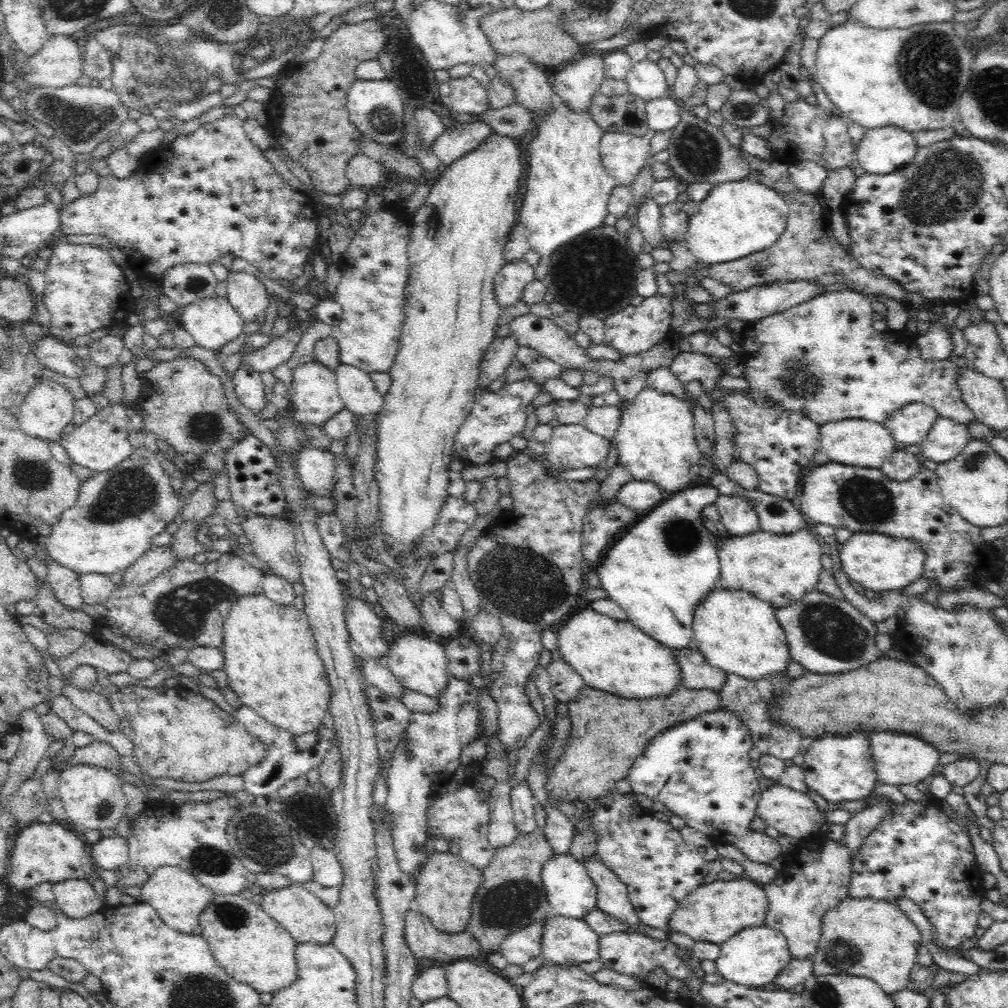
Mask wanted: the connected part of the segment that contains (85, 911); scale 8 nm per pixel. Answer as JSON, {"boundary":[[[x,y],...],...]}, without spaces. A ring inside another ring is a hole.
{"boundary":[[[68,878],[52,885],[58,908],[70,918],[84,918],[104,906],[92,887],[92,880]]]}

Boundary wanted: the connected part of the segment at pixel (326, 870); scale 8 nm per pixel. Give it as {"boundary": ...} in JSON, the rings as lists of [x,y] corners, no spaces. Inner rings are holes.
{"boundary":[[[315,846],[310,850],[312,863],[312,878],[326,888],[340,886],[343,880],[343,872],[340,861],[334,855],[334,850]]]}

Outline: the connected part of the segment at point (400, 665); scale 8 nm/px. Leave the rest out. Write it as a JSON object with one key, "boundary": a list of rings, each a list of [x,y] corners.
{"boundary":[[[402,631],[396,634],[395,639],[389,643],[388,652],[379,661],[392,671],[392,674],[404,688],[432,698],[436,698],[448,682],[449,672],[446,668],[447,656],[444,647],[414,631]]]}

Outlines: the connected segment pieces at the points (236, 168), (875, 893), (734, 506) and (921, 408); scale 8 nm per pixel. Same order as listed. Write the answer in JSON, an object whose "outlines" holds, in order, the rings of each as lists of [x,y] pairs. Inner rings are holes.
{"outlines":[[[[230,114],[216,120],[215,122],[200,126],[194,133],[176,136],[174,140],[161,149],[151,150],[146,155],[142,155],[139,160],[138,168],[128,178],[119,179],[114,175],[102,177],[99,181],[98,190],[91,195],[82,195],[61,209],[59,235],[76,236],[76,234],[102,234],[110,240],[116,242],[117,248],[122,250],[128,257],[129,267],[136,273],[136,276],[143,278],[146,282],[149,280],[160,281],[162,274],[172,266],[197,263],[208,265],[211,262],[218,261],[224,255],[232,253],[236,258],[246,261],[255,266],[276,282],[290,284],[304,272],[304,266],[309,262],[311,253],[314,253],[316,244],[318,244],[318,220],[322,217],[317,207],[317,200],[314,195],[308,191],[302,192],[289,185],[276,170],[268,159],[264,156],[264,151],[252,144],[252,141],[246,136],[242,120],[236,115]]],[[[888,799],[888,808],[886,808],[886,816],[884,816],[884,820],[880,822],[880,826],[877,826],[876,829],[868,834],[861,844],[860,852],[852,858],[852,872],[850,874],[850,882],[848,882],[848,897],[855,899],[865,899],[870,897],[871,899],[886,901],[893,905],[897,905],[898,899],[904,897],[914,902],[914,904],[920,908],[920,911],[924,913],[924,916],[926,916],[930,923],[932,923],[932,926],[936,929],[937,938],[940,940],[944,948],[952,950],[956,947],[960,947],[962,942],[975,936],[976,929],[979,927],[978,919],[980,913],[982,913],[981,902],[986,898],[989,881],[984,876],[977,863],[974,863],[973,846],[970,840],[970,837],[964,834],[962,828],[954,823],[952,819],[942,811],[942,808],[940,808],[938,804],[924,801],[911,801],[908,799],[903,803],[895,803]]],[[[721,495],[715,507],[719,510],[722,524],[728,529],[728,537],[745,536],[761,530],[760,517],[750,501],[738,495]]],[[[910,402],[888,414],[884,426],[896,442],[920,444],[936,420],[936,411],[921,402]]]]}

